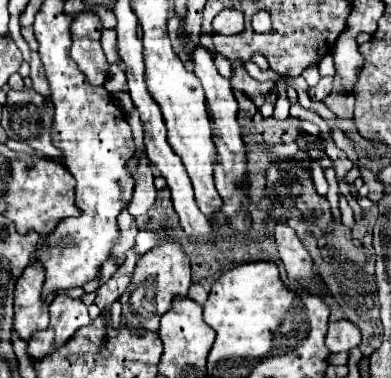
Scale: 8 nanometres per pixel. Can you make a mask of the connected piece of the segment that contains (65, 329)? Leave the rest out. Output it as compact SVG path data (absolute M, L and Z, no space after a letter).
M58 294L50 304L50 326L42 332L36 332L32 340L28 340L28 354L32 360L40 360L42 356L54 352L64 344L78 328L92 324L92 318L86 310L86 304L80 298L70 298L66 294Z

